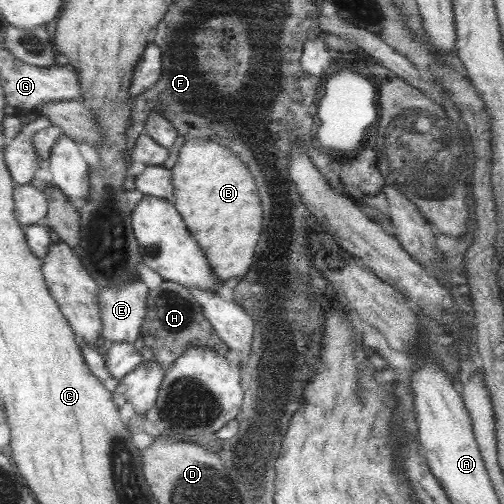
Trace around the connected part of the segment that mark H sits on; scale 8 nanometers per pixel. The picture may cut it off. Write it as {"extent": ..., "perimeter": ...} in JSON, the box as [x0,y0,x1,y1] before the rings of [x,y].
{"extent":[139,280,228,373],"perimeter":[[[163,280],[159,286],[148,290],[147,310],[139,328],[143,345],[151,350],[152,359],[165,373],[183,351],[189,347],[207,347],[219,356],[227,354],[228,348],[221,344],[210,325],[200,312],[199,305],[193,301],[189,291],[181,285]]]}

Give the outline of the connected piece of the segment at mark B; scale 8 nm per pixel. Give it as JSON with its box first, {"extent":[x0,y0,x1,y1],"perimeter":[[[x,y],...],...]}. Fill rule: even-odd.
{"extent":[170,138,262,284],"perimeter":[[[191,138],[178,149],[177,160],[170,169],[171,201],[193,240],[202,249],[211,274],[219,284],[227,280],[239,281],[247,272],[259,240],[262,221],[262,208],[250,172],[233,152],[223,153],[223,148],[224,146],[218,142],[215,144],[215,142]]]}

